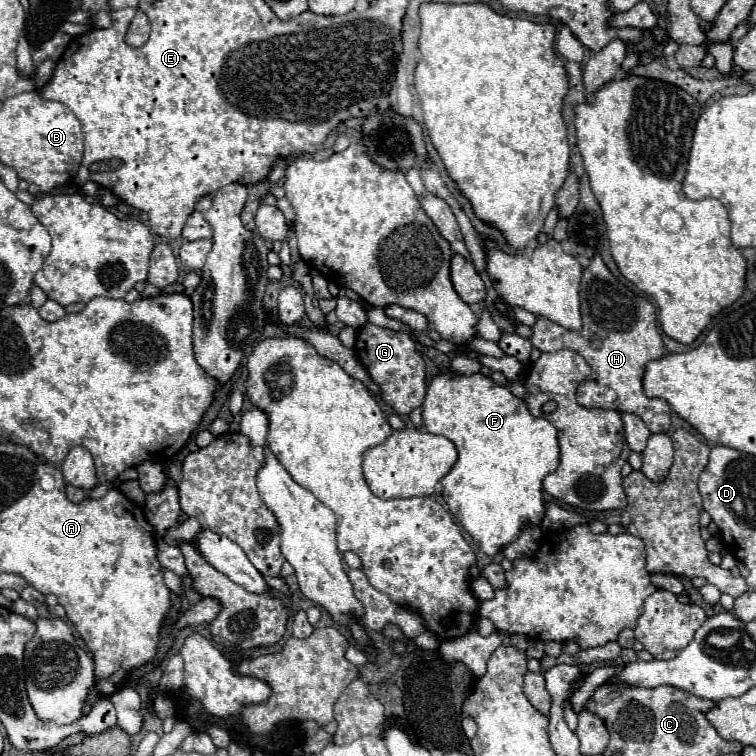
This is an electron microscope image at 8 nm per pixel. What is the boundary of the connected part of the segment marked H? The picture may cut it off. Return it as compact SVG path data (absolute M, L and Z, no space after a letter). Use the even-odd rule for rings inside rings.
M598 253L590 259L590 265L582 271L580 303L582 303L582 321L584 321L580 331L568 331L552 323L550 319L536 317L536 323L532 325L532 345L540 351L550 351L550 353L560 351L560 349L572 349L588 361L588 365L592 367L592 373L576 389L576 401L582 407L600 407L600 409L614 409L620 413L634 413L642 417L642 421L652 433L666 433L670 429L668 403L664 399L650 399L642 391L642 375L644 375L646 363L664 355L664 343L656 325L656 307L648 299L636 295L632 289L620 283L604 265Z

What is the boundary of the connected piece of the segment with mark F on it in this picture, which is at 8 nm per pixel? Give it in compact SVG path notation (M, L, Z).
M454 371L438 373L432 377L422 403L422 419L428 433L448 437L458 449L454 467L440 481L442 499L446 501L448 511L472 535L482 553L494 555L510 541L516 541L522 527L540 525L544 515L542 479L558 467L560 459L558 431L550 421L534 417L522 399L514 397L508 387L494 383L490 377L482 373L458 375Z

